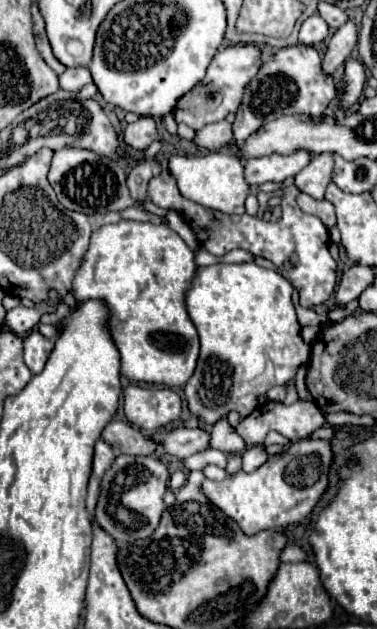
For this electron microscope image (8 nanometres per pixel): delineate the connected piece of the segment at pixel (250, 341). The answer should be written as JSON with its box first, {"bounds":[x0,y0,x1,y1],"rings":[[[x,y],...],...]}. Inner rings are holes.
{"bounds":[184,262,310,424],"rings":[[[254,262],[246,264],[214,264],[198,268],[190,290],[186,292],[188,314],[200,334],[198,366],[184,386],[188,410],[202,422],[214,424],[230,410],[248,416],[256,408],[256,398],[270,388],[284,384],[296,376],[296,370],[310,360],[310,346],[304,342],[300,322],[292,302],[292,284],[276,270],[260,268]]]}

